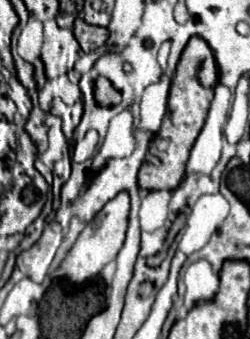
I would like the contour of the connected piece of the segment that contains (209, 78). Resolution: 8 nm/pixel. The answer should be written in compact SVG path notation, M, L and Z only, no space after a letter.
M192 37L184 47L176 73L172 77L168 109L162 119L162 127L150 141L148 161L140 167L142 189L174 189L182 181L190 149L204 125L216 83L218 83L218 65L210 45L202 37Z

